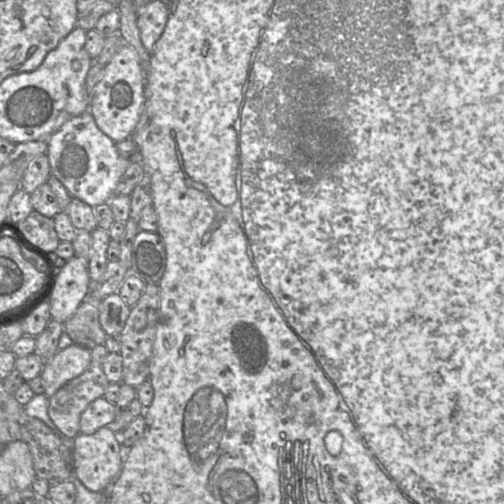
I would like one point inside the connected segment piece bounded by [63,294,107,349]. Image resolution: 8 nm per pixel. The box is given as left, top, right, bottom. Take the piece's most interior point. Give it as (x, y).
(83, 327)

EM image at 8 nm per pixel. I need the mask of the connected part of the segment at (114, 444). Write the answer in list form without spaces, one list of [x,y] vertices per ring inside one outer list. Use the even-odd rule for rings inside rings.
[[[104,426],[95,433],[86,435],[79,433],[72,440],[74,476],[93,492],[109,490],[111,484],[121,472],[125,451],[120,436],[112,427]]]

